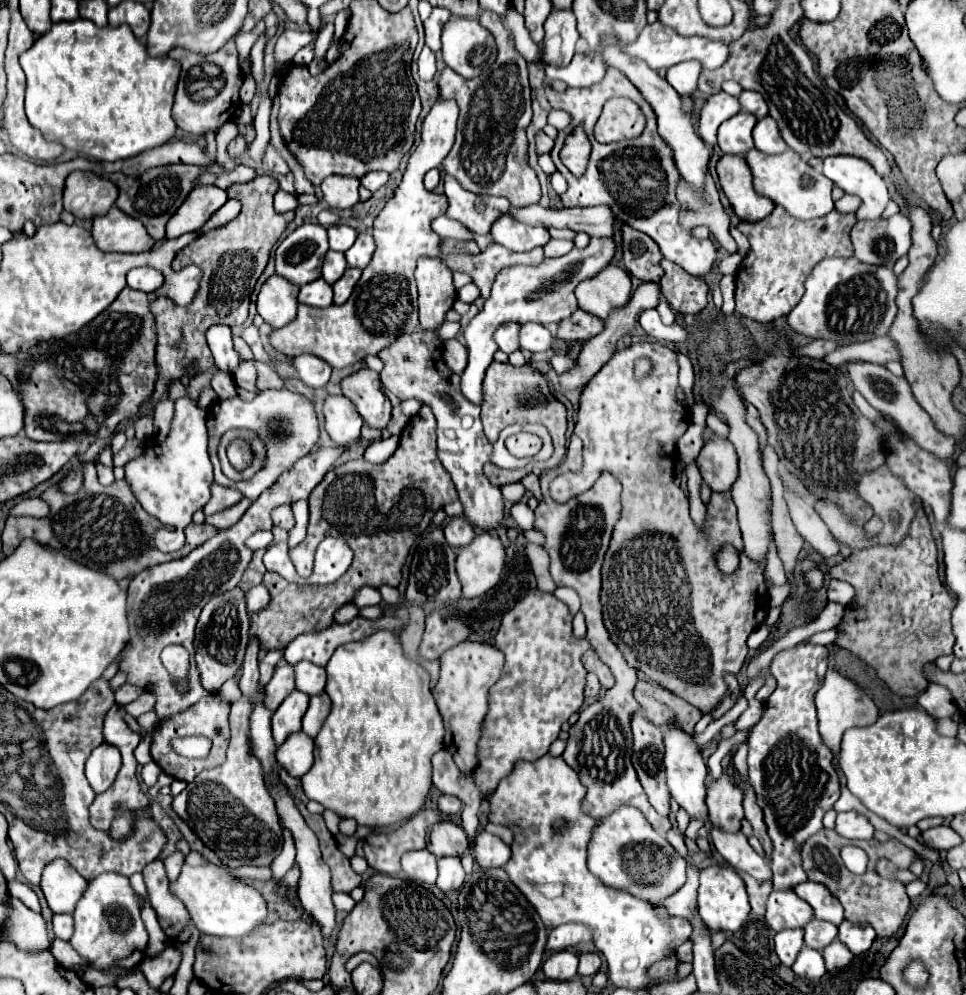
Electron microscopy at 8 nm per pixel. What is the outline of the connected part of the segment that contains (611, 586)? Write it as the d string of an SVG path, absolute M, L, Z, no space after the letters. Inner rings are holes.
M636 342L630 344L622 350L618 350L604 366L602 370L586 384L586 388L582 390L580 396L580 410L578 410L578 418L576 418L576 428L574 432L582 438L584 442L584 464L578 472L564 472L560 476L556 476L550 482L550 498L554 502L566 502L568 498L582 494L584 490L588 490L602 472L610 472L614 478L620 480L622 484L622 516L618 520L618 526L614 528L614 536L610 542L610 550L608 550L608 558L604 558L604 566L602 566L602 614L604 614L604 624L608 628L608 632L612 634L612 640L616 642L616 646L620 648L620 652L624 654L626 662L640 670L648 680L664 686L666 690L674 692L676 696L680 696L682 700L686 700L688 704L696 706L702 714L710 714L724 698L724 694L728 692L726 684L724 684L724 672L732 672L736 674L742 664L744 658L748 654L748 646L746 640L752 634L752 630L756 630L760 624L764 624L764 618L768 614L768 594L766 594L766 586L764 582L760 582L760 570L756 570L756 566L752 566L752 560L744 554L744 546L742 546L742 538L738 532L738 520L736 520L736 506L732 502L732 496L728 492L716 494L716 498L710 498L708 504L708 520L706 520L706 528L704 532L700 532L690 514L688 514L688 496L682 492L682 488L678 484L674 484L674 458L676 458L676 440L686 432L688 428L688 412L676 402L674 392L678 386L678 366L676 366L676 354L668 354L668 347L660 344L660 342ZM640 358L648 358L652 362L652 370L644 380L636 380L634 376L634 364ZM724 544L734 546L740 552L740 566L734 574L724 574L718 564L716 564L716 552L720 552L720 548Z

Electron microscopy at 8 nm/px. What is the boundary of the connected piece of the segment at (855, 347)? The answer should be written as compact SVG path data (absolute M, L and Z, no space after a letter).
M884 336L866 342L854 342L848 346L838 346L834 352L828 352L824 360L828 360L828 364L832 366L846 366L850 362L886 364L888 360L898 360L898 354L896 346L892 346L892 342L888 342L888 336Z

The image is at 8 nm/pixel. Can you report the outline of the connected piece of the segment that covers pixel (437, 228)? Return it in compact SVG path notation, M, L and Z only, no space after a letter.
M446 214L432 220L432 230L442 238L446 238L446 236L456 238L456 240L468 240L470 238L470 232L460 222L448 218Z

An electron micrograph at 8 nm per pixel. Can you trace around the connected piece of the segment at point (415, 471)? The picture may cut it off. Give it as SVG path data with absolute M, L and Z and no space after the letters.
M422 406L420 412L408 420L396 452L384 464L372 466L364 460L350 460L324 476L324 482L310 494L308 532L314 536L338 536L340 532L354 550L354 562L340 580L324 586L292 584L266 572L262 584L268 588L272 600L266 610L252 616L250 630L258 636L260 648L284 650L298 634L328 628L334 622L332 614L342 604L352 602L360 586L398 586L402 576L400 568L414 538L426 530L438 508L458 499L455 486L436 452L436 418L430 406Z

